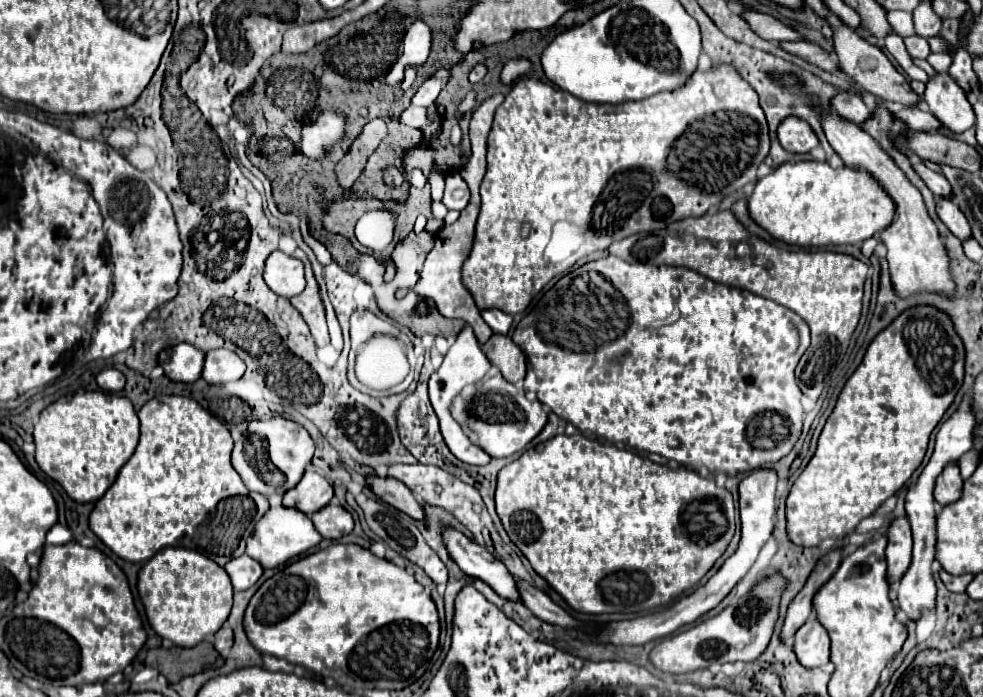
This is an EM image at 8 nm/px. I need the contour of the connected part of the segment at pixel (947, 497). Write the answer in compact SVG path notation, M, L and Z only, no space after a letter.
M949 464L941 476L937 478L937 486L935 486L935 502L939 506L947 506L955 500L959 500L963 490L963 480L959 476L959 468L957 464Z

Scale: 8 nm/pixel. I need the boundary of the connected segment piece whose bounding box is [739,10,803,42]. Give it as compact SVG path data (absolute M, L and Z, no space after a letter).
M741 12L739 14L747 24L749 28L761 36L763 40L803 40L795 30L783 26L779 20L767 16L767 14L759 14L759 12Z

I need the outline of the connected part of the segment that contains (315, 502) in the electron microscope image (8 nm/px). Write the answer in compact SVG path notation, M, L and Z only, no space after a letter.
M307 470L301 482L285 494L283 504L289 508L297 508L305 514L313 514L323 506L327 506L331 498L333 498L333 486L317 472Z

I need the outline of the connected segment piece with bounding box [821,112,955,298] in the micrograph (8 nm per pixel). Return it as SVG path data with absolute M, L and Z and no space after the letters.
M835 112L823 114L821 122L823 122L823 130L825 130L825 136L827 136L831 148L843 158L845 166L871 174L875 180L879 180L879 186L883 186L883 190L895 202L895 218L893 218L891 226L887 226L881 232L881 240L887 248L891 282L893 282L893 288L897 290L897 294L903 298L909 294L921 292L921 290L953 294L955 284L949 274L949 258L947 258L943 240L939 238L937 226L933 224L933 220L927 214L927 208L923 204L919 190L905 178L905 174L879 148L879 144L869 134L865 134L857 124L839 118Z

